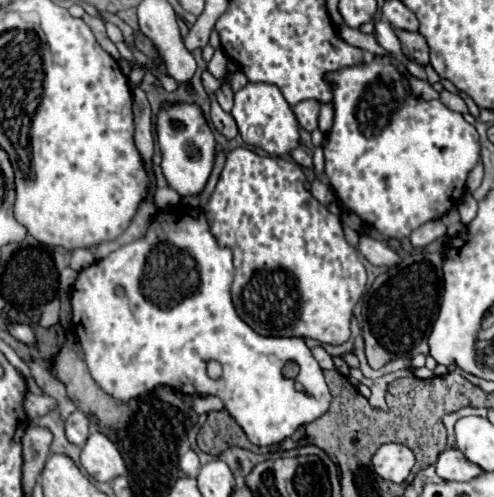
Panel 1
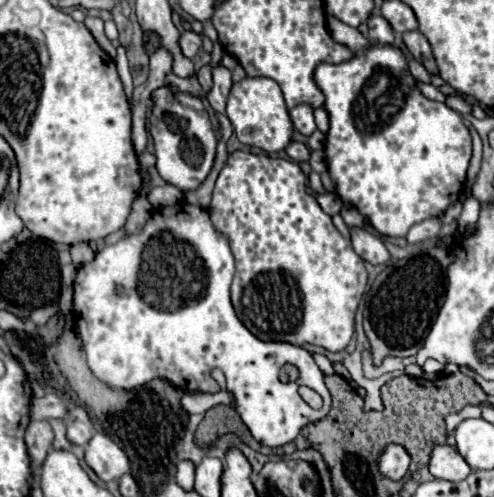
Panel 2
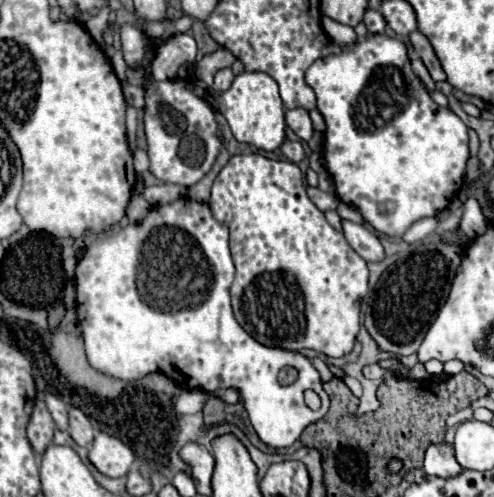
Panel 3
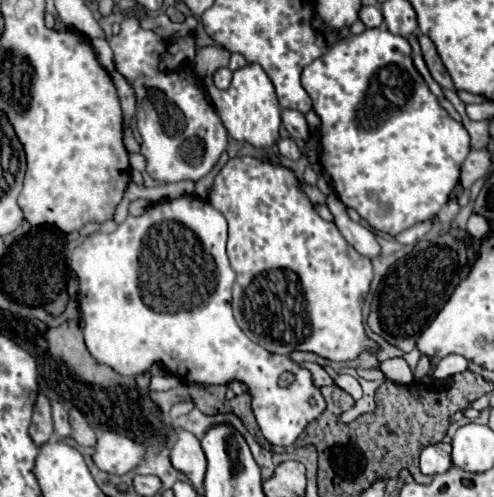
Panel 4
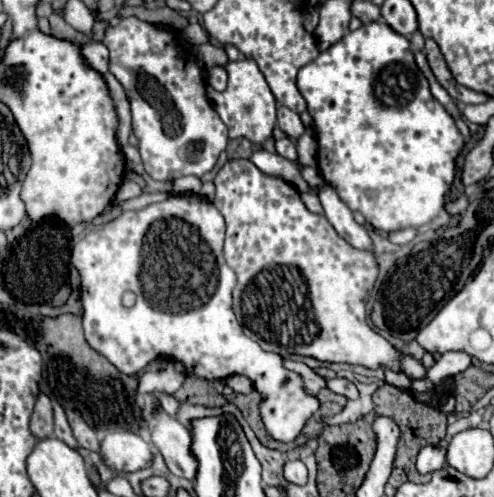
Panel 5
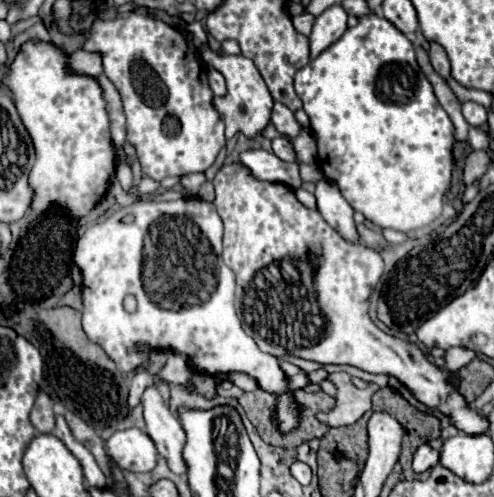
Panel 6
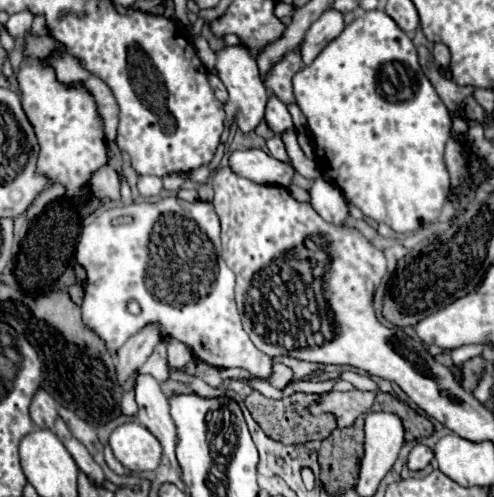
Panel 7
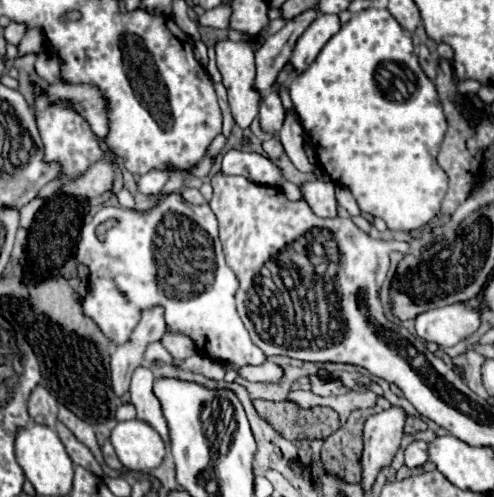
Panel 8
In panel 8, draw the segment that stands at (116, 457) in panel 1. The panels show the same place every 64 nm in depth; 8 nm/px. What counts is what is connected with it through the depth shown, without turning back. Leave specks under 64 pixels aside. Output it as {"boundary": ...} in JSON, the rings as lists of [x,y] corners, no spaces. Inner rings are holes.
{"boundary":[[[138,418],[116,424],[110,440],[120,462],[134,472],[148,472],[160,466],[168,452],[160,434]]]}

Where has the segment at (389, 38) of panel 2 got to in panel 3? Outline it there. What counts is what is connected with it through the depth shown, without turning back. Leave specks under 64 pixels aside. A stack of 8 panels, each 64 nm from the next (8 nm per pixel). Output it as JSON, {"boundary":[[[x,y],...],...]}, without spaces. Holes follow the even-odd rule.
{"boundary":[[[366,10],[364,14],[364,24],[368,28],[370,34],[380,34],[380,32],[386,32],[386,20],[384,16],[378,12],[378,10]]]}

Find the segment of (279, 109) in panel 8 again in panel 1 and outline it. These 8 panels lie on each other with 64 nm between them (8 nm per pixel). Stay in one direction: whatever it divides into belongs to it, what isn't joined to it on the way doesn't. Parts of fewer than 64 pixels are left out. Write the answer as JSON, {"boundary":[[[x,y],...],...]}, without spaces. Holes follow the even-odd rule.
{"boundary":[[[304,100],[304,102],[296,104],[292,110],[294,110],[294,116],[296,116],[300,128],[304,128],[306,132],[312,132],[314,128],[318,128],[316,118],[318,118],[318,110],[320,110],[320,102]]]}

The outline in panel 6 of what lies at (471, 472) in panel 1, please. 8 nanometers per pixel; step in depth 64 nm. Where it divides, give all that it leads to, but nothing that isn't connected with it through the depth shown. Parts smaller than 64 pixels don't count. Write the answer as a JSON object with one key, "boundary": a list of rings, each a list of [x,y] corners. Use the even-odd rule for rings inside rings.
{"boundary":[[[428,444],[418,446],[418,450],[414,452],[414,460],[412,460],[412,470],[414,472],[426,472],[428,468],[438,464],[438,452],[434,448],[430,448]]]}

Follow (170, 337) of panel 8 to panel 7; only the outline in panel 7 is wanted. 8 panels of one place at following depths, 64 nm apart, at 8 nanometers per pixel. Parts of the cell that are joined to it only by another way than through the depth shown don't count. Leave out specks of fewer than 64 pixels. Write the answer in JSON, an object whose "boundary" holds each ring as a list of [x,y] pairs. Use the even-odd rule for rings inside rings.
{"boundary":[[[166,338],[164,344],[166,344],[166,350],[168,350],[168,360],[176,370],[186,366],[188,360],[192,358],[192,350],[186,344],[180,344],[178,340],[172,340],[172,338]]]}

